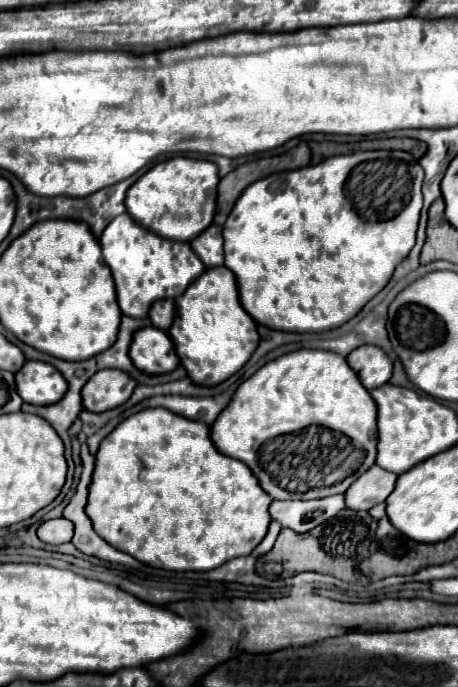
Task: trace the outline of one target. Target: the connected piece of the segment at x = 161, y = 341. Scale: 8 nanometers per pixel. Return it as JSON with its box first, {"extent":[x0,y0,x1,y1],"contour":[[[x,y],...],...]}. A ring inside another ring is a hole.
{"extent":[129,326,179,376],"contour":[[[153,326],[135,332],[129,356],[133,364],[149,376],[167,374],[179,366],[179,356],[175,354],[171,338],[167,336],[167,332]]]}

